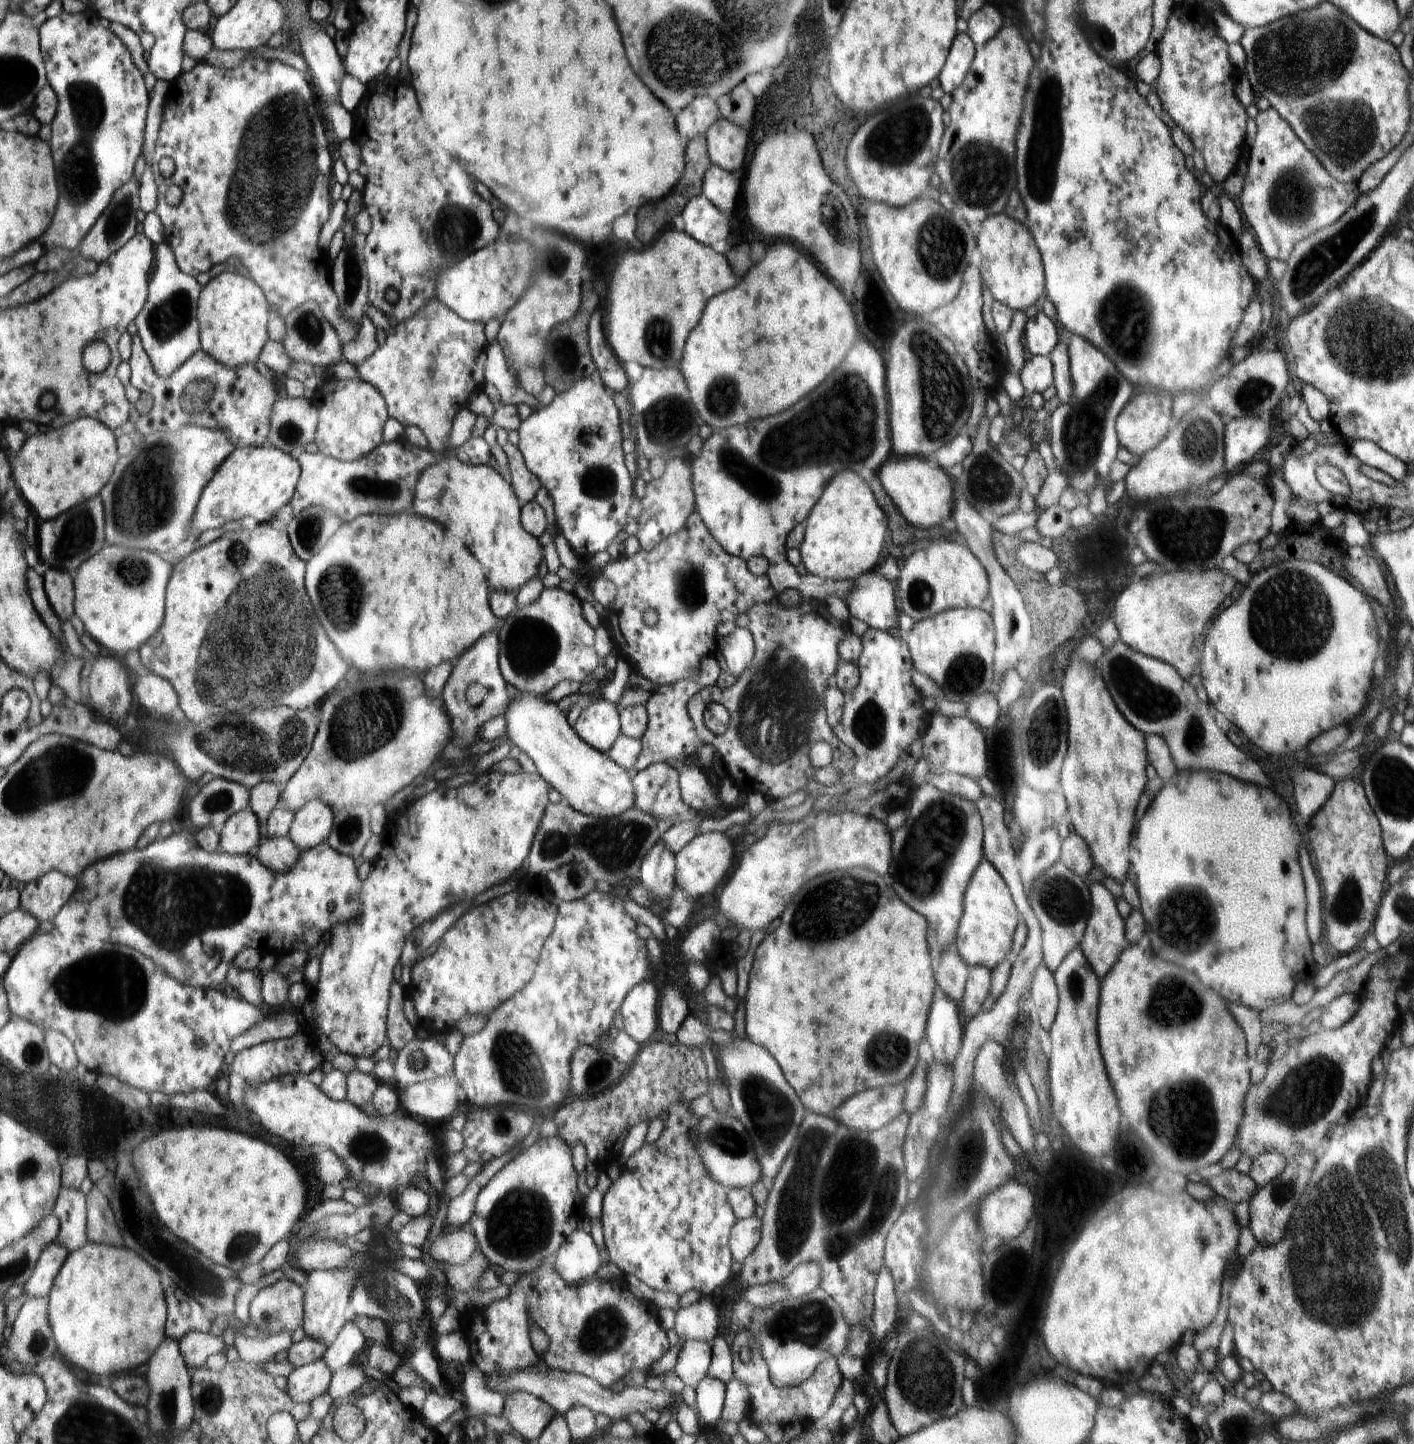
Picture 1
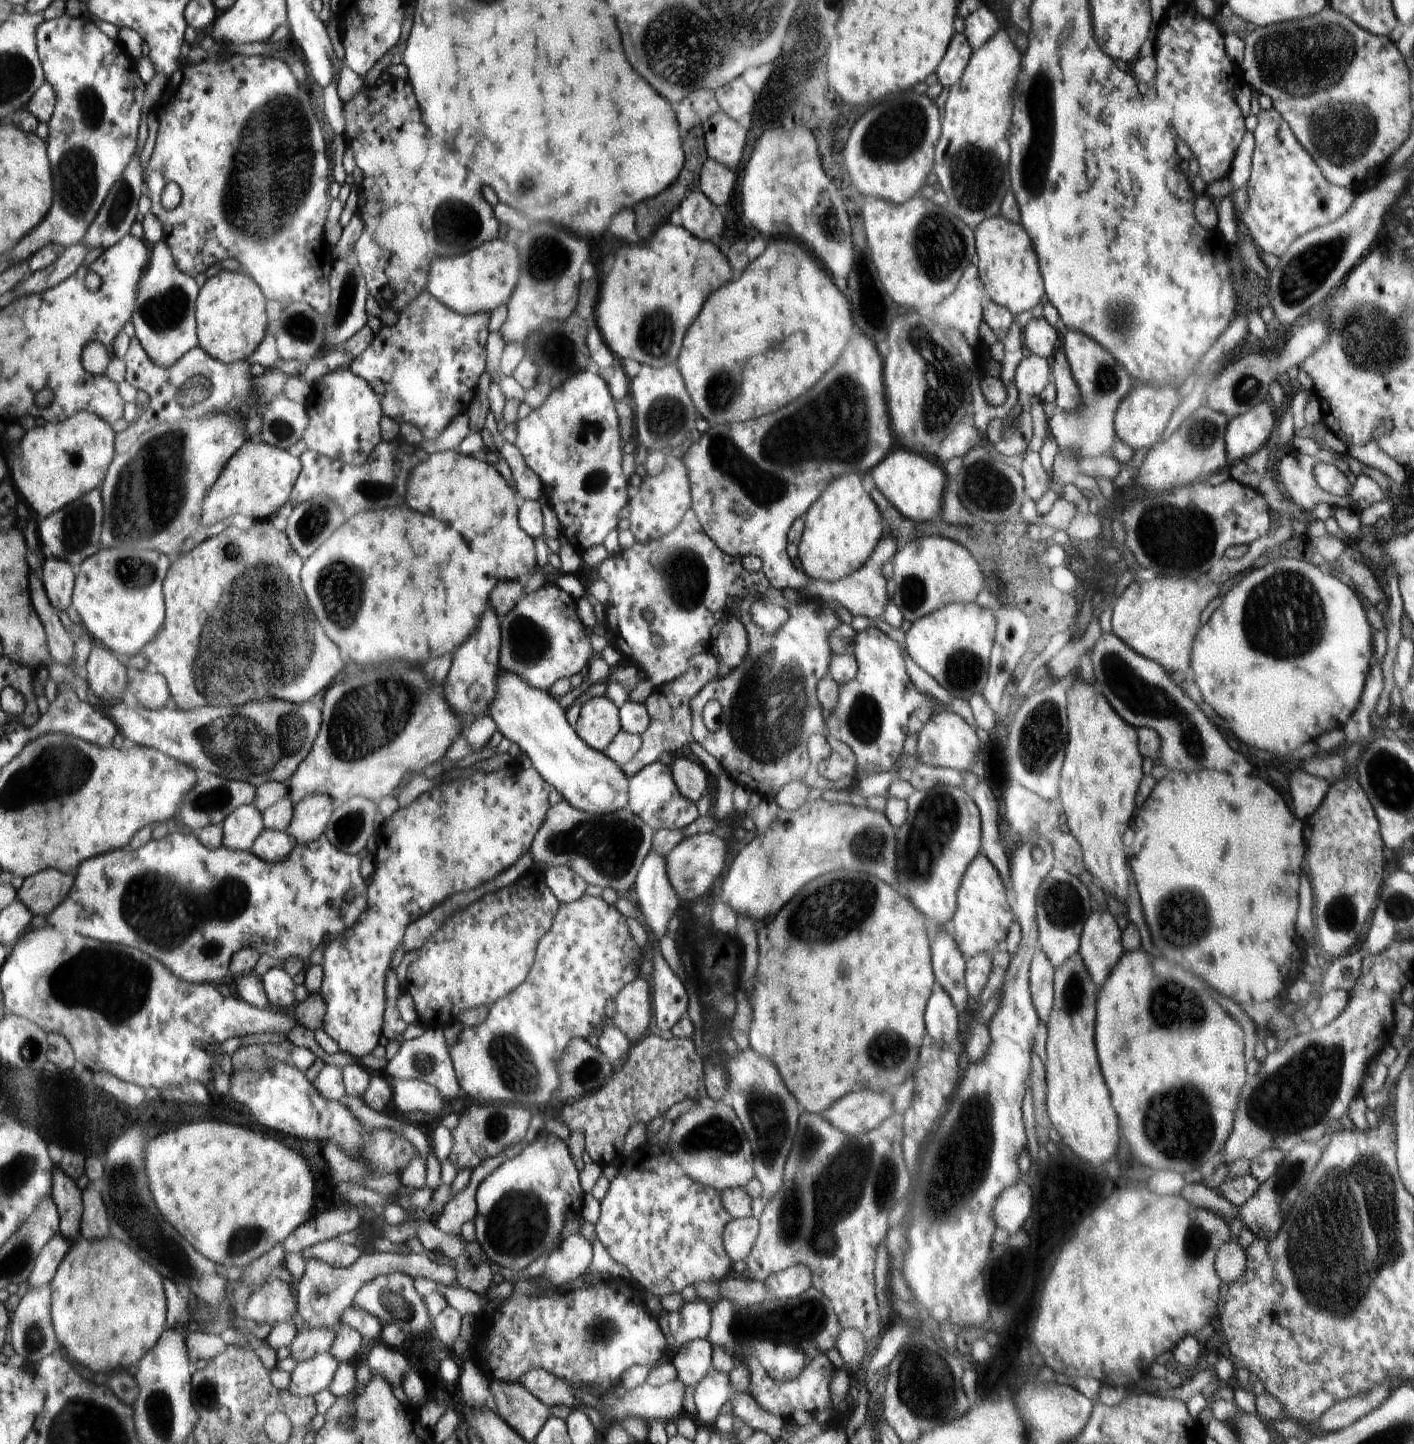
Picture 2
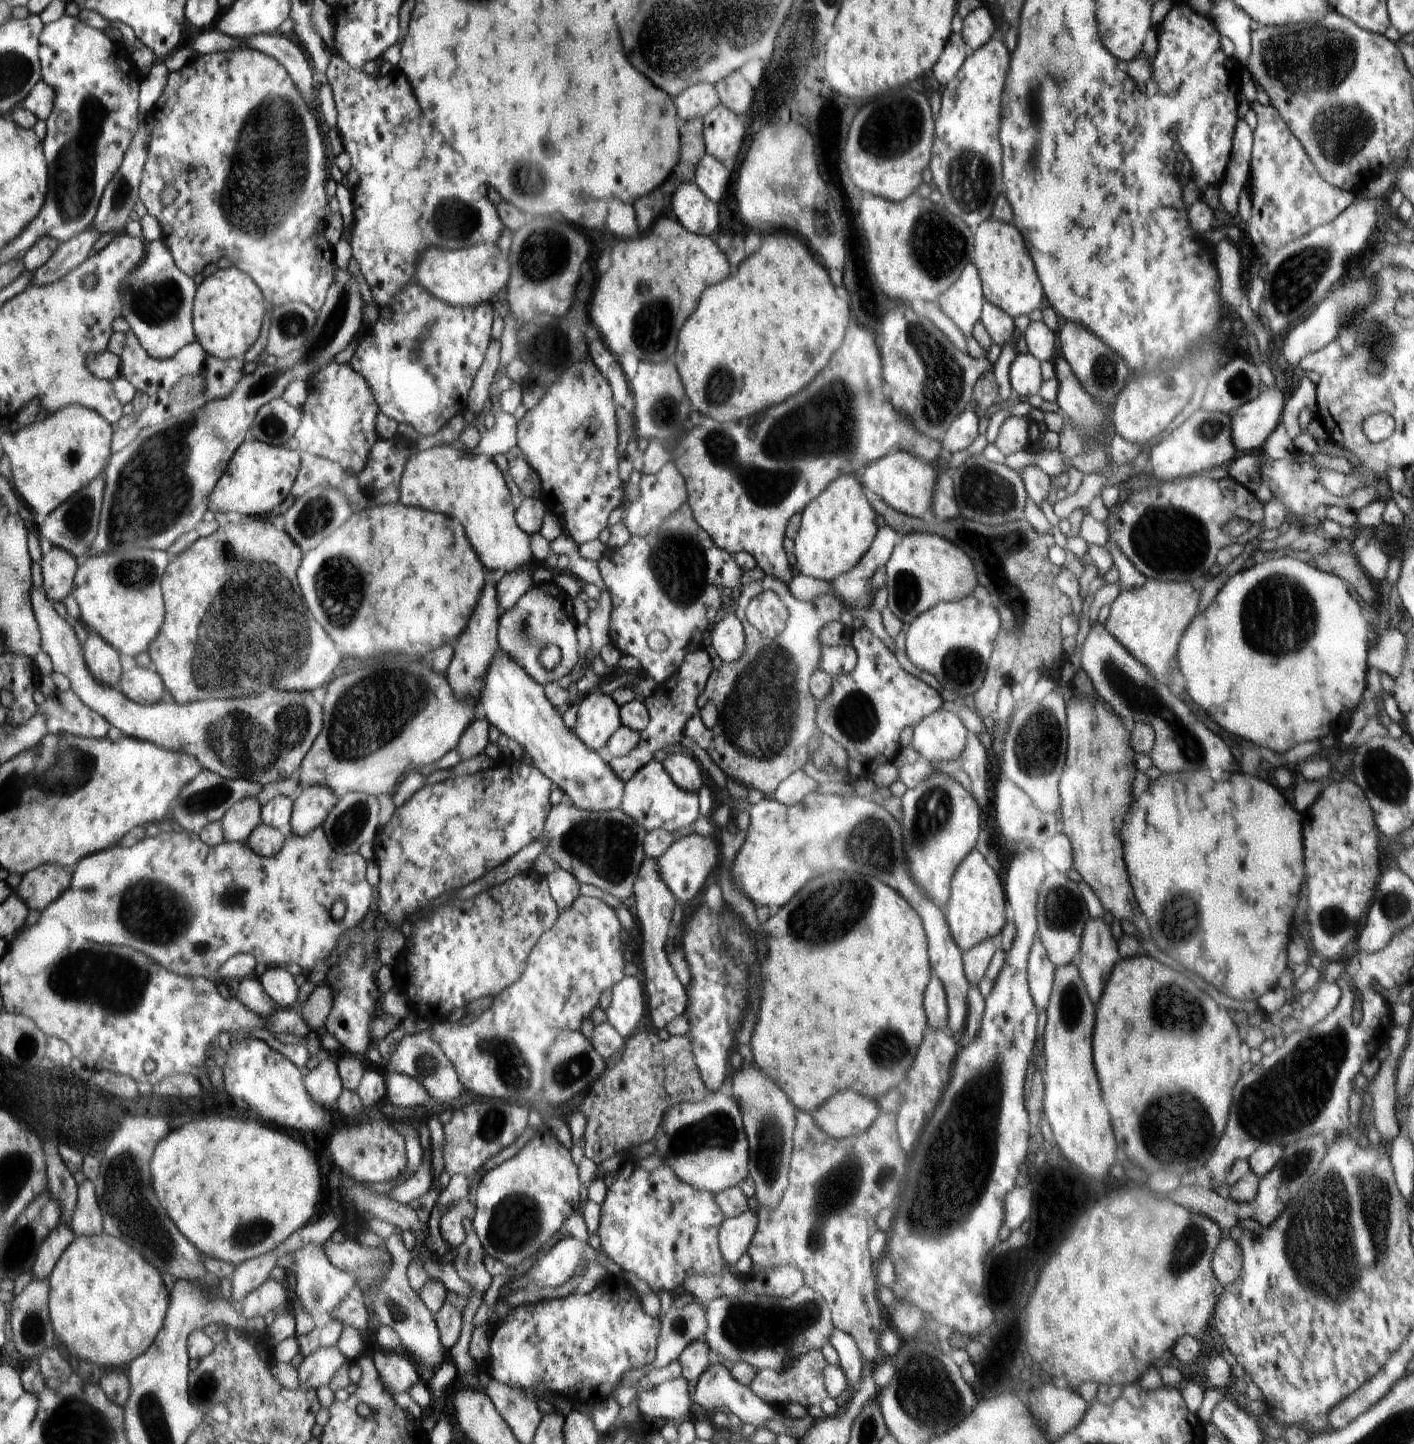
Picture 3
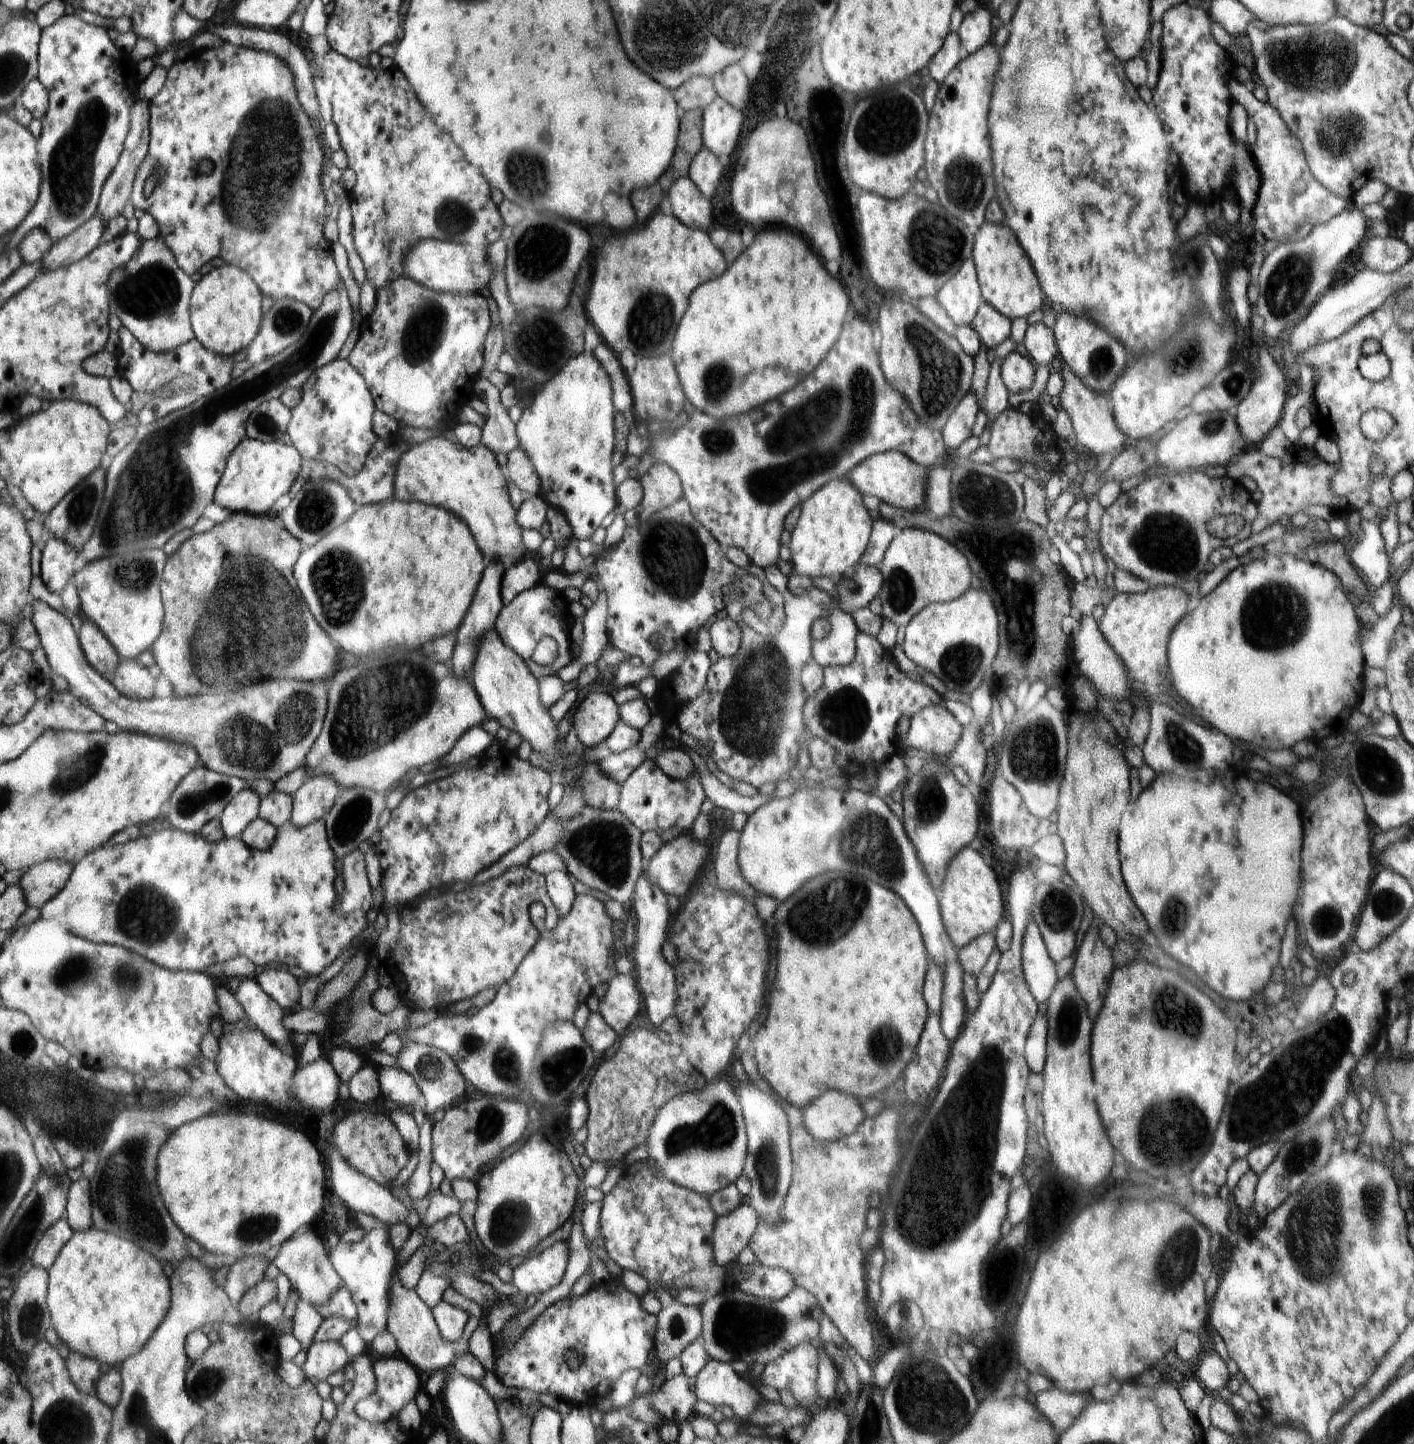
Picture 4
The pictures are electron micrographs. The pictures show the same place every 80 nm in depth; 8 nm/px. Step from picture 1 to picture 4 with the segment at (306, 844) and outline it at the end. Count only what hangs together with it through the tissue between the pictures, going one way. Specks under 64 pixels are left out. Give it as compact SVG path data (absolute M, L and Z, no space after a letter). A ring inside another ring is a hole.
M328 775L306 776L304 784L293 794L293 809L290 820L298 827L307 827L334 806L341 788Z

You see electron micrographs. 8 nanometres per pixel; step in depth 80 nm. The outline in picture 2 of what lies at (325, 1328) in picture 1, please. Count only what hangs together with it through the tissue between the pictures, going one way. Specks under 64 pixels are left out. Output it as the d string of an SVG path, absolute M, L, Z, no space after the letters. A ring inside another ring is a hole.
M364 1249L362 1258L348 1268L334 1267L314 1260L314 1258L305 1258L306 1266L302 1278L296 1287L297 1290L297 1312L304 1321L305 1327L314 1328L334 1328L337 1330L342 1326L342 1314L346 1308L353 1306L354 1298L358 1290L374 1280L380 1275L393 1274L402 1272L408 1274L412 1279L422 1276L427 1280L444 1284L444 1286L459 1286L456 1282L456 1270L453 1263L435 1259L428 1253L422 1254L387 1254L378 1253L370 1254Z

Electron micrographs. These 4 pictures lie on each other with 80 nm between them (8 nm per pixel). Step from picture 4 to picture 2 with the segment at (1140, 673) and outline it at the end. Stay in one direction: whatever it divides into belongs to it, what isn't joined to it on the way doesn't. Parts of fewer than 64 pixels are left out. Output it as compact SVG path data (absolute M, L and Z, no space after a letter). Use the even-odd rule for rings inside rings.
M1162 576L1149 582L1140 579L1128 584L1114 602L1112 614L1112 634L1138 655L1158 664L1166 670L1170 680L1174 680L1190 698L1202 698L1198 688L1186 680L1190 676L1190 646L1194 644L1196 632L1200 628L1200 613L1212 598L1221 596L1224 588L1216 586L1206 576L1186 579L1178 576Z

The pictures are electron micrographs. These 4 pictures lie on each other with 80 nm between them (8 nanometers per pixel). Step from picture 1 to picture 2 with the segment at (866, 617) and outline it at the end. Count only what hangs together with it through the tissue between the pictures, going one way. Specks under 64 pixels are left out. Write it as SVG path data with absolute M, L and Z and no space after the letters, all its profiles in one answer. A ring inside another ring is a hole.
M885 536L882 543L877 545L876 551L870 556L865 567L858 568L853 575L846 576L846 579L836 580L836 582L822 581L810 578L810 584L800 588L798 592L801 596L816 596L822 601L831 601L846 608L852 617L866 616L868 618L883 619L885 607L888 604L889 597L886 592L886 579L884 576L884 567L892 561L894 554L900 548L900 541L894 536Z

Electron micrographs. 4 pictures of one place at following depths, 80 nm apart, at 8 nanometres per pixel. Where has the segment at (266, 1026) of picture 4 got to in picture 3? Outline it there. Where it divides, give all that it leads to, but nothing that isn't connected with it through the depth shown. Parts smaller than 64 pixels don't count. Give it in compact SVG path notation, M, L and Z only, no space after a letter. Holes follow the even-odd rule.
M257 976L246 977L240 980L237 999L242 1001L246 1008L249 1008L261 1017L273 1015L277 1008Z

